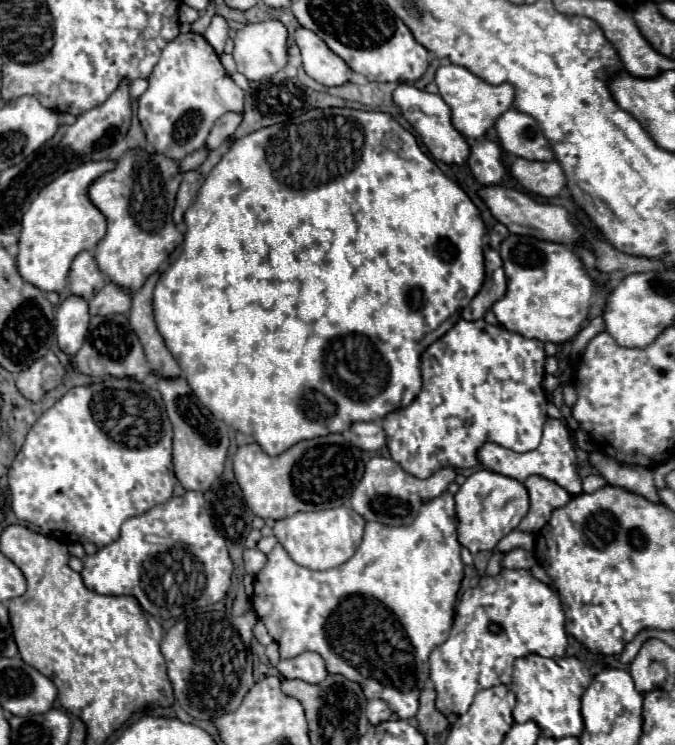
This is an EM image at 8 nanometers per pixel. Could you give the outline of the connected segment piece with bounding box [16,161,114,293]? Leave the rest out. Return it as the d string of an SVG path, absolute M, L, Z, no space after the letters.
M112 161L84 163L72 171L66 171L38 193L38 197L22 217L16 255L16 267L22 279L46 293L62 293L66 289L72 259L80 251L96 249L96 245L106 235L106 219L88 199L88 185L112 167Z

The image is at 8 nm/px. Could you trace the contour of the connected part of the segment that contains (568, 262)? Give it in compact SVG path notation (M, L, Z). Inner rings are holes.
M508 235L500 245L500 257L508 279L506 295L492 311L500 325L528 339L564 343L570 341L588 319L594 281L586 273L572 247L540 241L534 237Z

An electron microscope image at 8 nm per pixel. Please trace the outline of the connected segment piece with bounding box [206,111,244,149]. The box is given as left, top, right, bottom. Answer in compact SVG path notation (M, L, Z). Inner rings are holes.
M234 111L222 115L222 117L218 119L218 123L216 123L216 125L212 127L212 131L210 131L210 137L208 137L208 141L206 141L208 149L216 149L216 147L220 147L222 141L230 139L230 137L234 135L236 127L242 123L242 117L244 117L242 113L234 113Z

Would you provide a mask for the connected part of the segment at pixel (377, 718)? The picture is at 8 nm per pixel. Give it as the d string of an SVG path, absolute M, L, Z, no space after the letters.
M370 699L368 701L368 709L366 709L366 717L368 717L368 721L372 725L378 725L382 721L392 719L394 715L392 715L390 707L386 703L382 703L382 699Z

